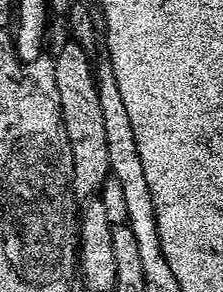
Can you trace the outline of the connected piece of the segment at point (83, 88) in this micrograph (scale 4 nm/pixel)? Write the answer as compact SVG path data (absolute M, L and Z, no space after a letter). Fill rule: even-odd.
M73 40L66 43L52 54L54 59L54 71L56 72L56 92L60 92L60 112L64 120L64 128L68 132L68 140L72 144L72 180L70 189L79 199L86 200L93 192L101 191L102 181L111 177L108 164L108 143L104 137L104 116L100 112L100 96L98 95L98 83L94 80L91 55L80 48Z

